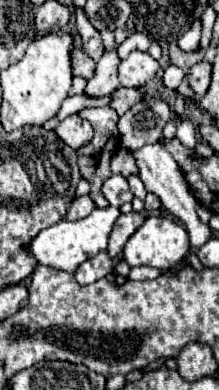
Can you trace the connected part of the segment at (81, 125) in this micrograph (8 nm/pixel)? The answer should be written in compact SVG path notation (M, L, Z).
M69 115L65 121L59 123L59 127L55 131L73 149L79 149L85 143L89 143L89 139L93 139L91 123L81 119L79 115Z

